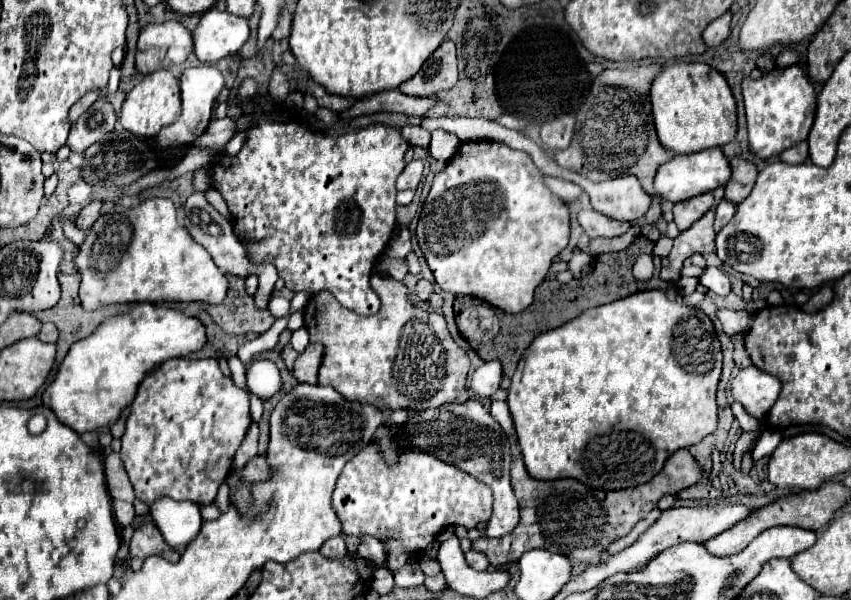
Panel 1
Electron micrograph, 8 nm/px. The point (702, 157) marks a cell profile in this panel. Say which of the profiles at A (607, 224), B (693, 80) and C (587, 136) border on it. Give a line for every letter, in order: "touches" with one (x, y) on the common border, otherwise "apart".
A: apart
B: touches (698, 151)
C: touches (656, 172)

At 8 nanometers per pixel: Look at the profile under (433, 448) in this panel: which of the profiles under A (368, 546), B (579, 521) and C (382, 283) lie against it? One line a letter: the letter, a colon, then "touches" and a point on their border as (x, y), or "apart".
A: apart
B: touches (518, 505)
C: touches (441, 405)

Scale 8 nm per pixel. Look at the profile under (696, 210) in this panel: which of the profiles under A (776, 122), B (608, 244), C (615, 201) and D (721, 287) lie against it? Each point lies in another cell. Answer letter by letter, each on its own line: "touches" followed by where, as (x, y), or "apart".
A: apart
B: apart
C: apart
D: apart

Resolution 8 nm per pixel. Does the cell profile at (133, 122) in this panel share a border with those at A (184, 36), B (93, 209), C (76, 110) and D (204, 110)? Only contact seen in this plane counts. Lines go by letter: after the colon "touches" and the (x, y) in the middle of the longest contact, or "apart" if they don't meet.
A: touches (154, 70)
B: apart
C: apart
D: touches (180, 112)

